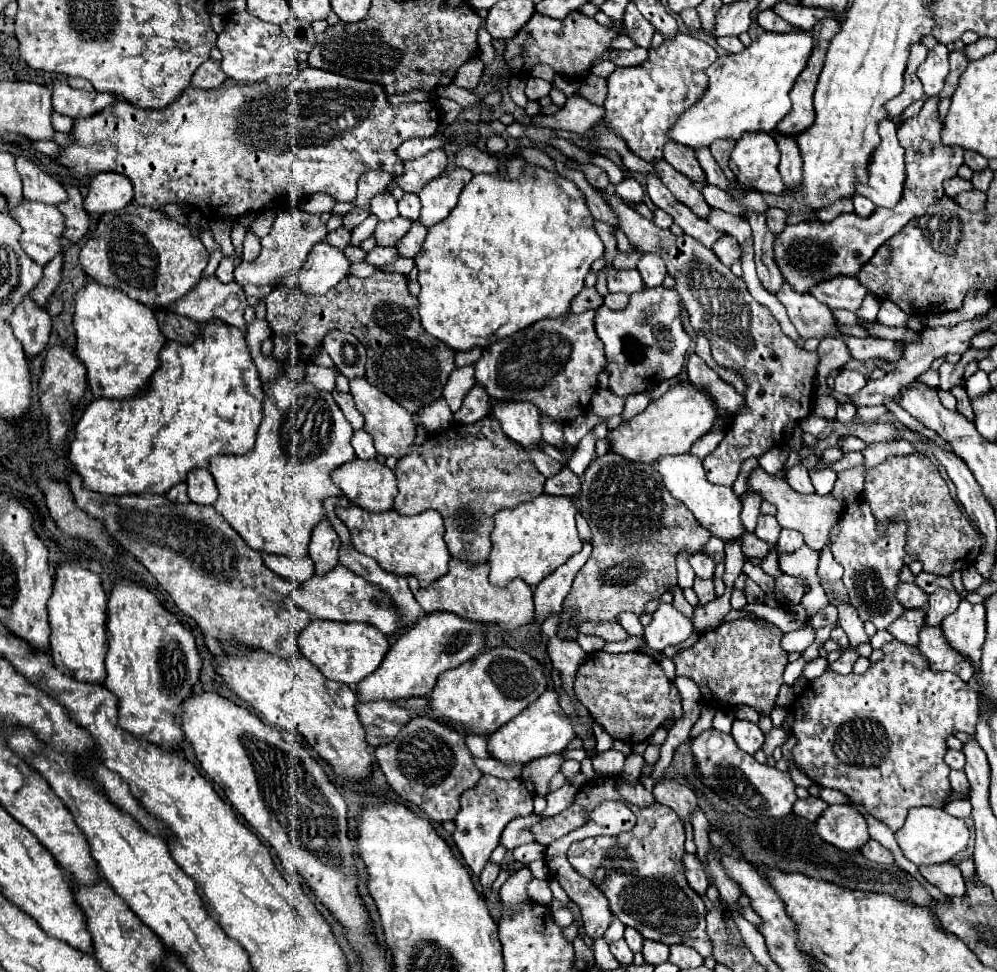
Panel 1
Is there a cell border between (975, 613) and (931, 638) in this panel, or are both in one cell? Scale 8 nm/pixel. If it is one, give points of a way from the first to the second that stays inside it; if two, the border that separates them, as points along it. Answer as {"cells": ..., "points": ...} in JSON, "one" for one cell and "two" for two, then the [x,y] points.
{"cells":"two","points":[[940,626],[946,643],[949,643],[950,647],[957,651],[958,655],[962,656],[962,659],[966,659],[970,663],[973,667],[975,678]]}

